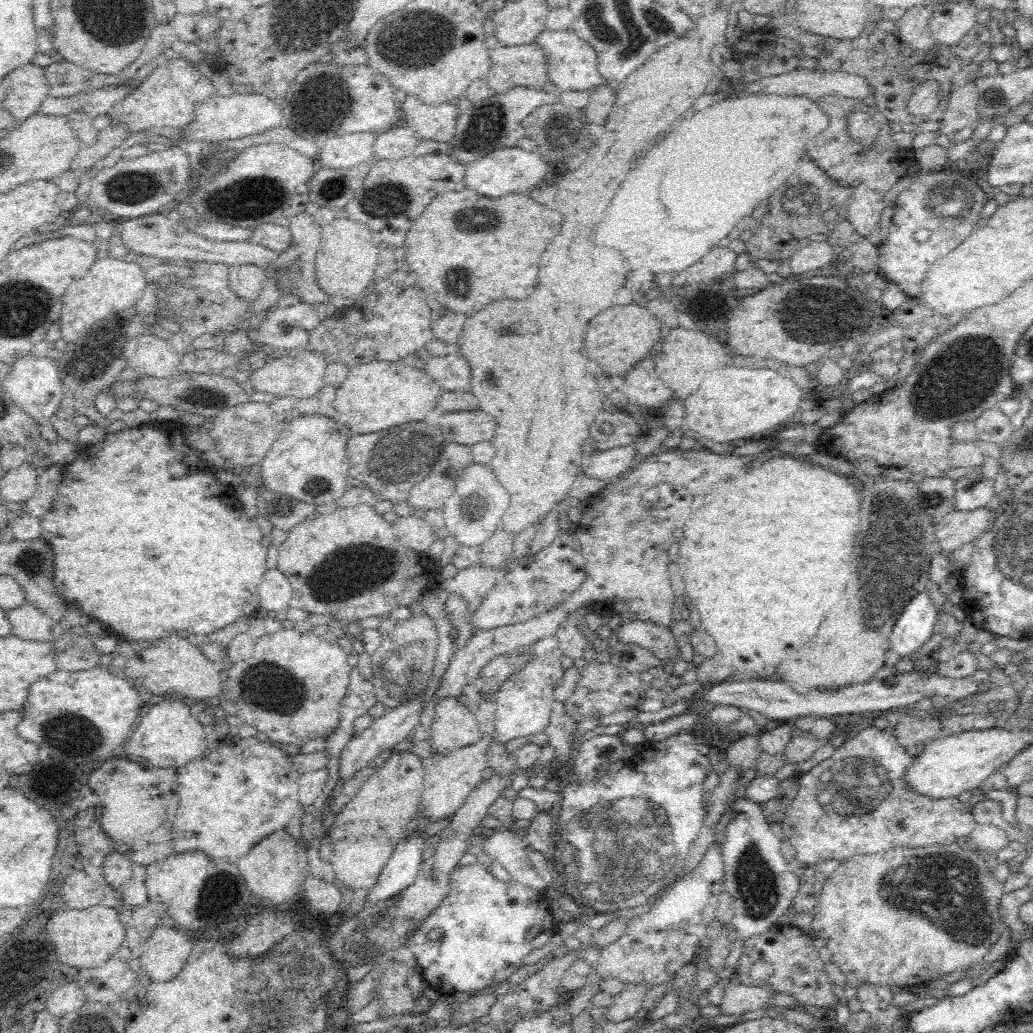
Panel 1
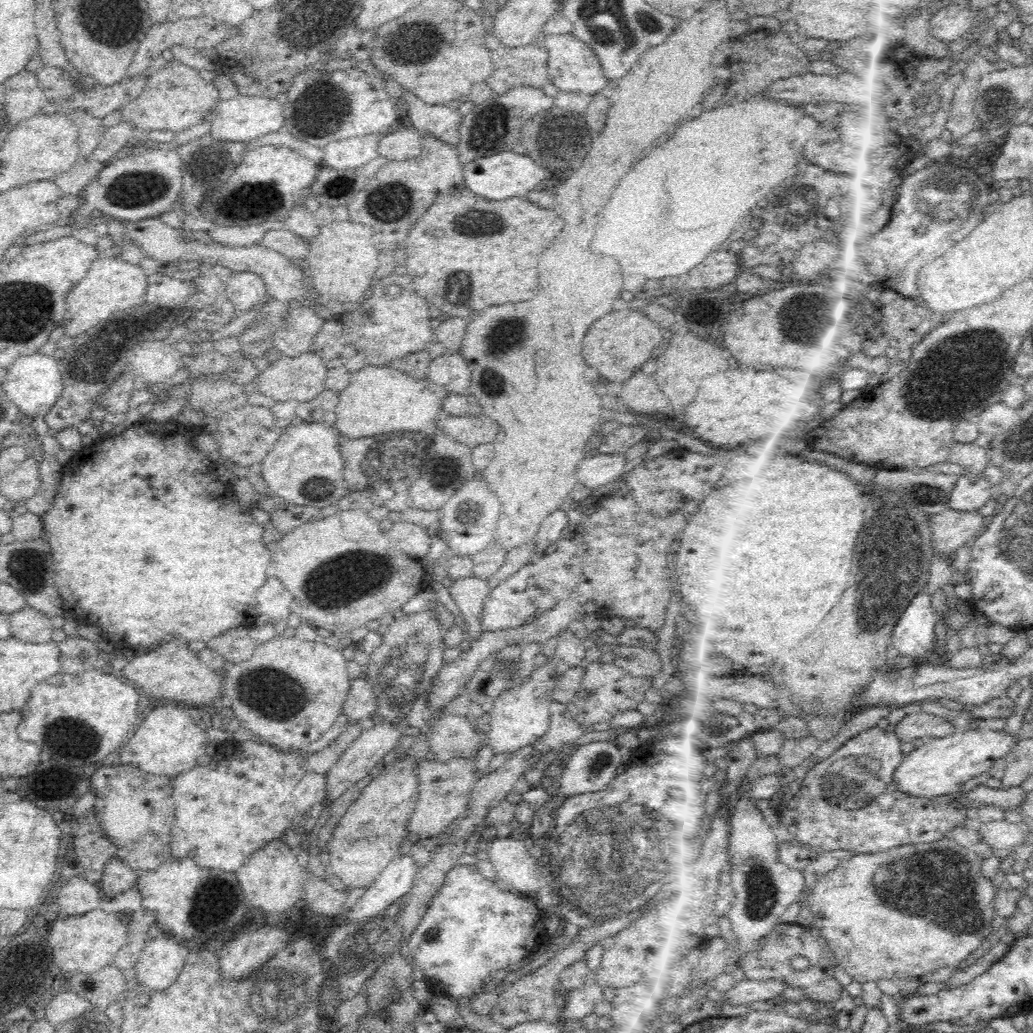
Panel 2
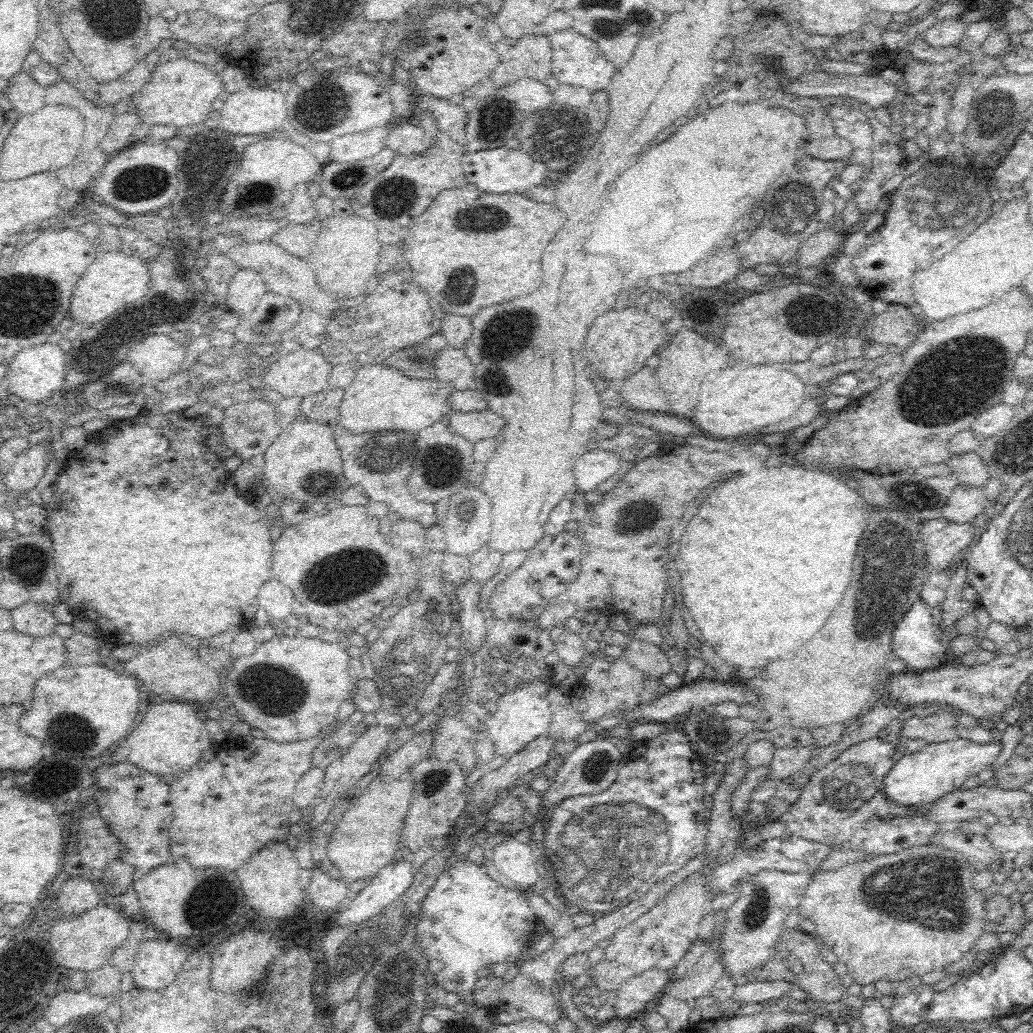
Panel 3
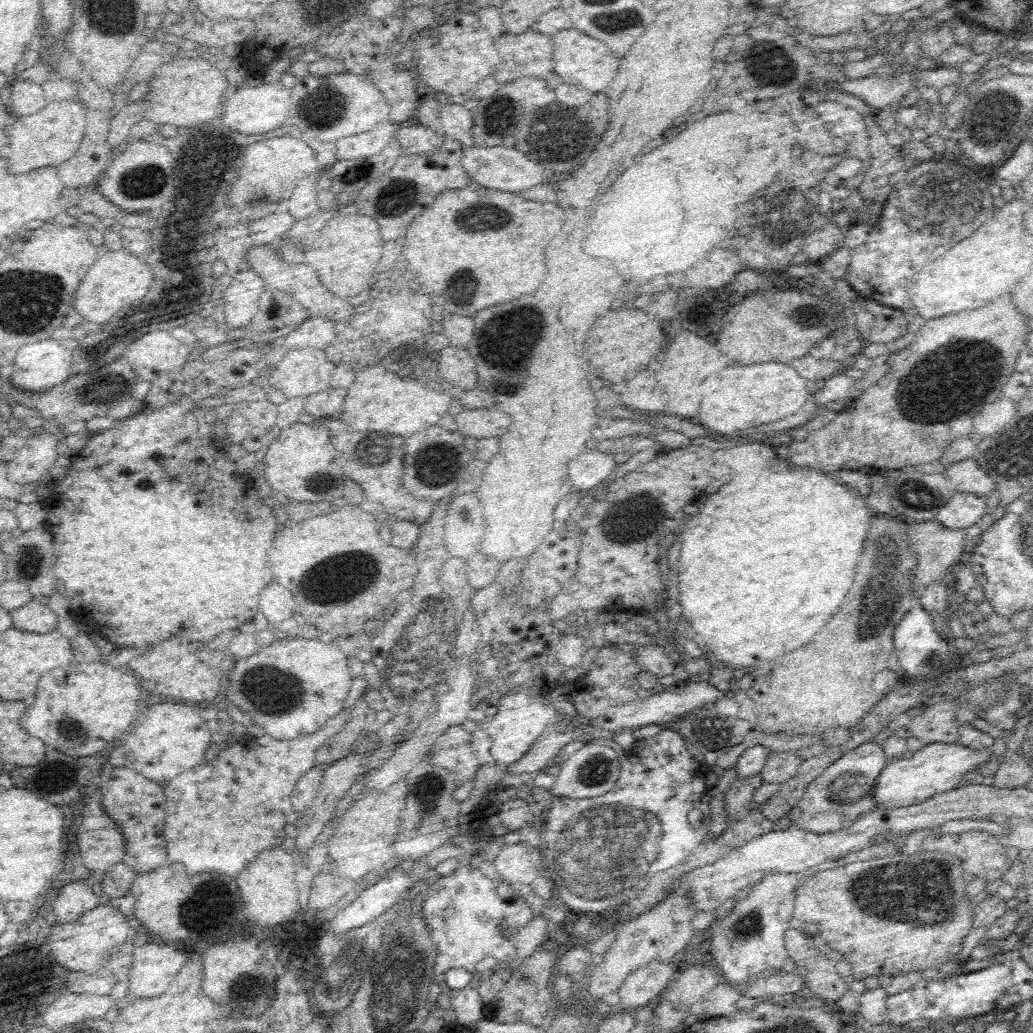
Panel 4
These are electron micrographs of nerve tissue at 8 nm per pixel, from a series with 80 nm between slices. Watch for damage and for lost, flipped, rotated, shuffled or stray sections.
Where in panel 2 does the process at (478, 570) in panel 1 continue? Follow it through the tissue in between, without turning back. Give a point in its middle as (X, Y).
(470, 593)

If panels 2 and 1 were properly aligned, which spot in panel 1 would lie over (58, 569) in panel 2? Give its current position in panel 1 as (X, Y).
(59, 565)

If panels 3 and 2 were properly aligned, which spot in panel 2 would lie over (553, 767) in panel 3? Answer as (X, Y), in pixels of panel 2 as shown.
(552, 771)

